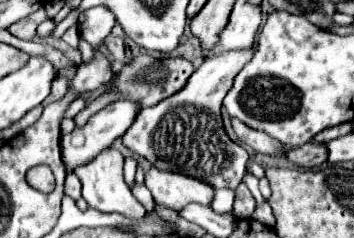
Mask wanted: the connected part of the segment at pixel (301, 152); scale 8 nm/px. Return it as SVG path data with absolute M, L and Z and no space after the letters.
M306 142L304 146L292 148L286 152L286 158L298 166L304 168L316 168L322 162L326 162L326 150L322 144L314 144L314 142Z

